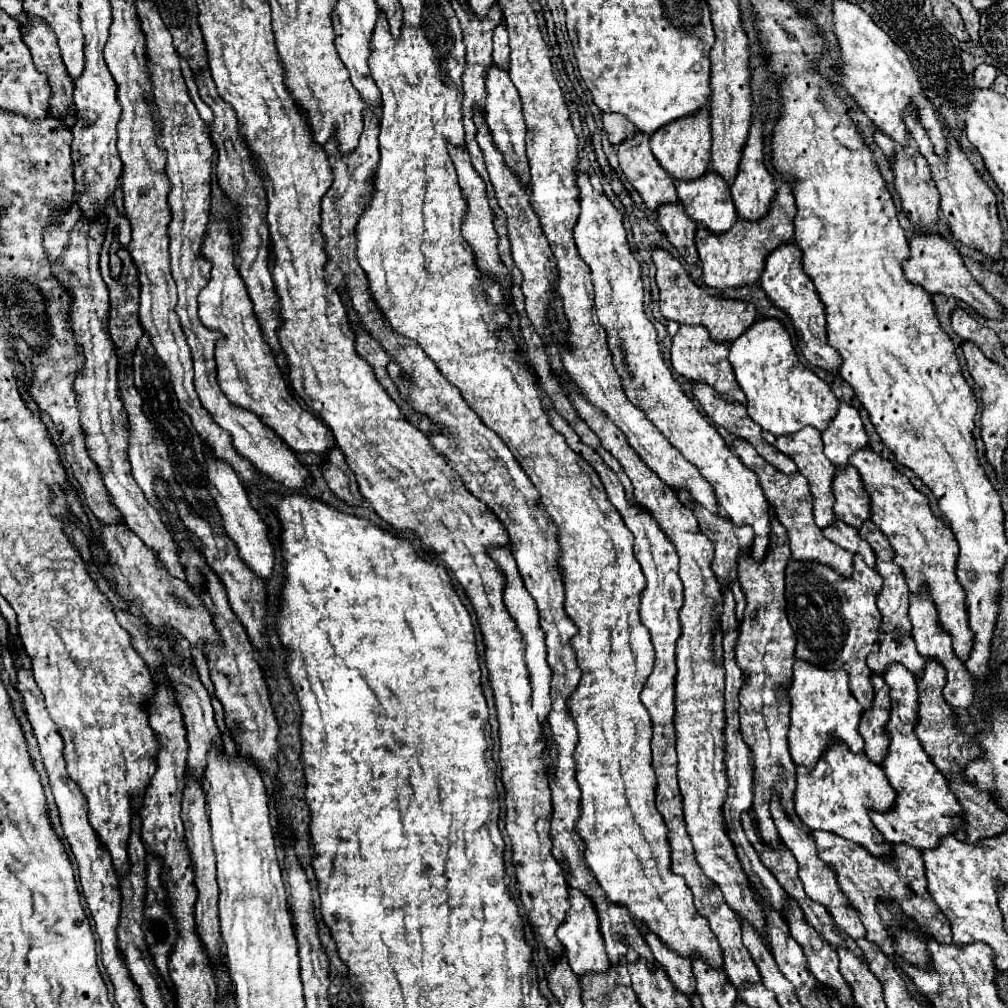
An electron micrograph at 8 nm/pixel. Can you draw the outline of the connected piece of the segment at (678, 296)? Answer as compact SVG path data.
M665 249L651 251L653 263L657 265L657 287L659 287L659 305L661 313L669 321L677 321L681 325L703 325L713 341L735 341L757 321L755 305L747 305L743 301L731 301L723 297L711 297L705 289L697 287L683 265Z

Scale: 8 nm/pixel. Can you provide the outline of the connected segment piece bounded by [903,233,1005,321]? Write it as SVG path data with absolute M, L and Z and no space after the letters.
M927 233L927 235L911 237L909 247L911 247L911 257L907 261L903 261L903 271L911 283L921 285L931 295L943 293L947 297L955 297L955 299L967 303L983 319L991 319L991 321L1003 321L1005 319L1003 305L999 301L995 301L991 295L987 295L985 289L973 279L973 275L965 267L959 251L955 249L955 245L951 241L947 241L939 235Z

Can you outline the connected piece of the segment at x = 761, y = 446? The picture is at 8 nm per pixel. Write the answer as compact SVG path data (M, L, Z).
M695 383L693 387L695 399L699 401L699 405L703 407L705 415L719 427L725 427L729 433L733 433L739 439L749 441L757 453L775 469L779 469L781 473L795 473L797 465L785 457L783 453L777 453L777 449L773 449L761 435L761 429L757 429L757 425L753 425L753 421L749 421L747 409L745 405L737 405L737 401L729 401L729 397L721 397L719 393L713 391L709 385L701 385Z

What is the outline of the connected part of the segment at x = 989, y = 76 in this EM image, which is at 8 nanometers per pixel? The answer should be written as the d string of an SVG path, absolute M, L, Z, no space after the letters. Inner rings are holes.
M979 65L975 69L975 87L979 89L989 89L997 77L997 69L993 65Z

